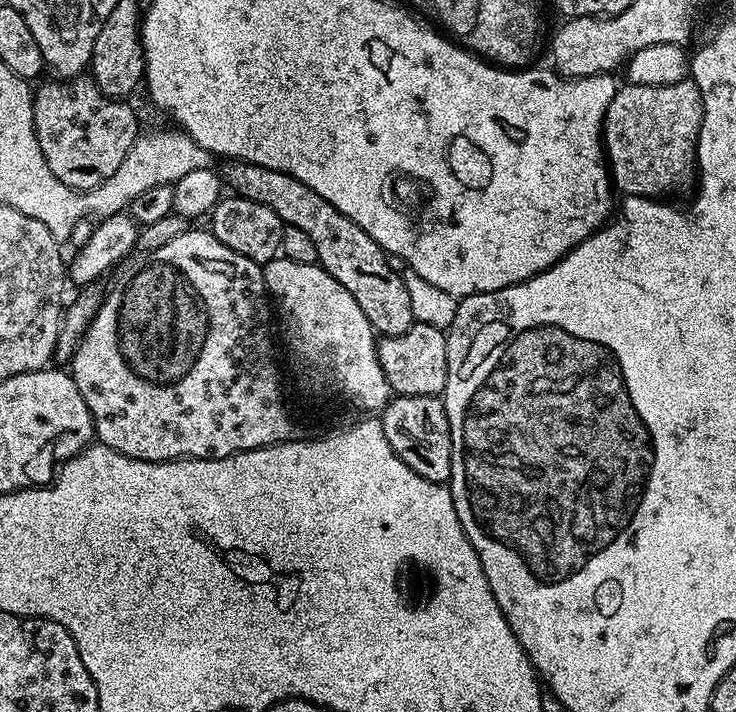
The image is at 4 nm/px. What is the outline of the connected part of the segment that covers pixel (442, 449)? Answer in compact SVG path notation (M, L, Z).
M393 395L379 413L378 419L382 430L386 434L386 442L394 450L414 474L422 474L422 478L431 484L447 485L452 479L452 439L450 438L450 422L446 418L444 401L440 396L397 396Z

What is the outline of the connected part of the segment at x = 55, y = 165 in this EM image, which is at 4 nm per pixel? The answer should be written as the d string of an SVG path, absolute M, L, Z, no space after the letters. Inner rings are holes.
M52 78L49 84L35 89L32 109L34 130L38 134L38 146L42 146L46 166L54 170L54 178L58 178L58 182L70 186L76 192L89 192L107 185L115 177L118 166L122 166L122 158L130 154L130 146L134 146L138 135L135 110L128 102L117 102L102 95L91 78L76 78L71 83Z

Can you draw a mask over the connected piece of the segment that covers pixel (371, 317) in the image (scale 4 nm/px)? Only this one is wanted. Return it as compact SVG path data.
M228 162L223 165L222 180L228 184L233 193L238 196L250 198L250 202L262 202L262 206L270 206L274 214L290 226L298 226L298 230L303 230L310 237L316 249L320 267L325 268L362 306L362 314L372 323L373 329L381 337L397 336L410 330L412 325L412 311L410 310L410 294L406 294L404 277L398 271L392 269L393 261L358 222L346 218L322 194L314 194L306 182L298 182L285 172L263 168L257 164L245 164L243 162Z

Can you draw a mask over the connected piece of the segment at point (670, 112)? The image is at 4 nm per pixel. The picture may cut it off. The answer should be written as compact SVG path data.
M691 78L670 85L634 85L626 82L617 87L604 115L602 137L613 187L624 196L659 199L688 187L691 182L693 185L698 170L697 140L701 134L703 117L701 91Z

